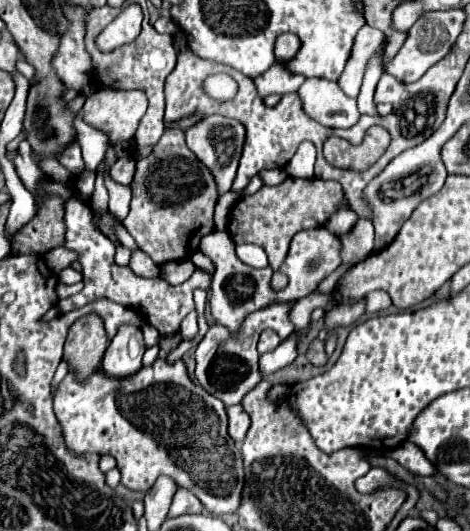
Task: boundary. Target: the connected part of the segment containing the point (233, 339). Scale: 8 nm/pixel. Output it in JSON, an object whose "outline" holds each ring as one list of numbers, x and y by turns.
{"outline":[[271,304,265,306,253,314,249,314,241,328,231,332,225,326,217,326,217,328,209,328,207,334,201,340,201,346,197,346,197,368,195,368,195,378,199,380,199,384,211,392,215,398,219,398,221,402,225,402,225,406,231,404,239,404,241,398,245,396,247,390,251,390,259,380,259,352,257,352,257,340,259,334,263,330,273,330,279,334,281,340,285,340,291,332,293,332,293,324,289,322,287,314,289,314,291,306,285,304]]}

